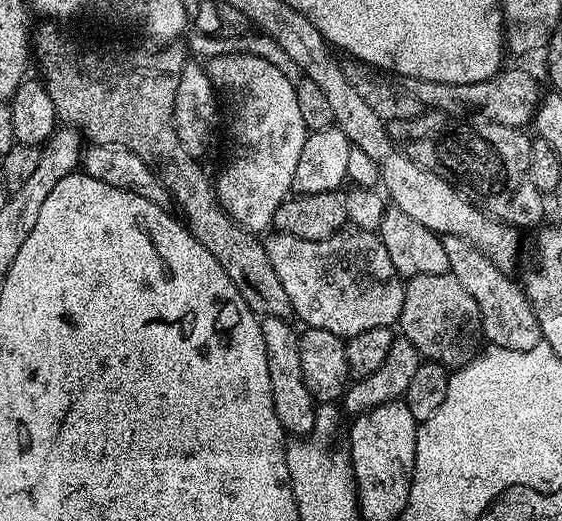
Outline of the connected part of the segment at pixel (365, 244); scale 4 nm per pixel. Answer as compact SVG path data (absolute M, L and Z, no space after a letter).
M344 227L329 239L310 241L297 239L297 235L271 231L266 234L265 244L269 263L273 263L273 271L277 271L277 279L281 279L285 295L289 295L291 312L304 321L304 326L333 331L333 335L346 339L356 337L361 331L385 329L398 322L405 281L393 267L393 259L389 259L389 251L385 251L385 243L379 238L378 232Z

